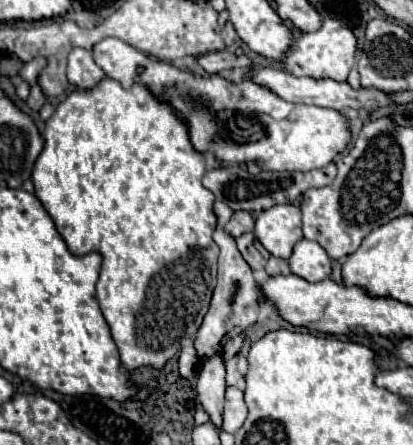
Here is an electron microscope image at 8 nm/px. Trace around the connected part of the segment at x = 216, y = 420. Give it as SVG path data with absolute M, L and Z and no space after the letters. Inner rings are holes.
M214 356L210 360L204 360L198 372L198 384L196 384L196 394L202 404L202 408L208 412L210 422L220 428L222 424L222 408L224 408L224 390L226 390L226 380L224 380L226 368L220 356Z

